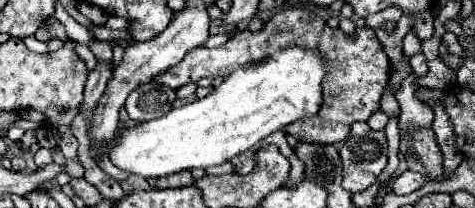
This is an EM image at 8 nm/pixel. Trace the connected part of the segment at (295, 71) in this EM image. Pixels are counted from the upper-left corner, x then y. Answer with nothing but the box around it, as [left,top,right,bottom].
[109,48,325,178]

